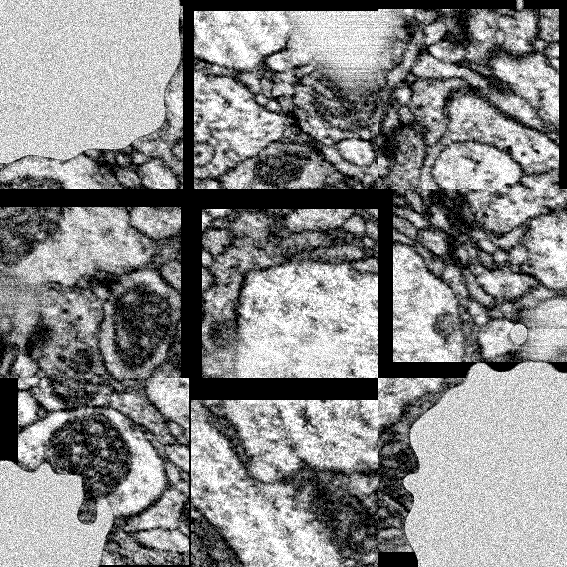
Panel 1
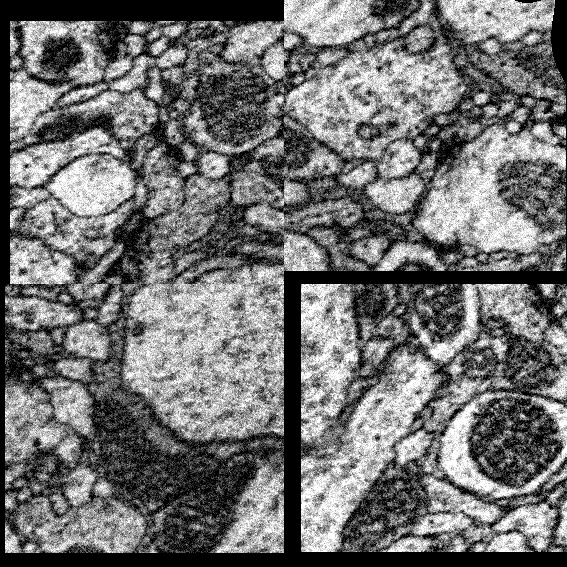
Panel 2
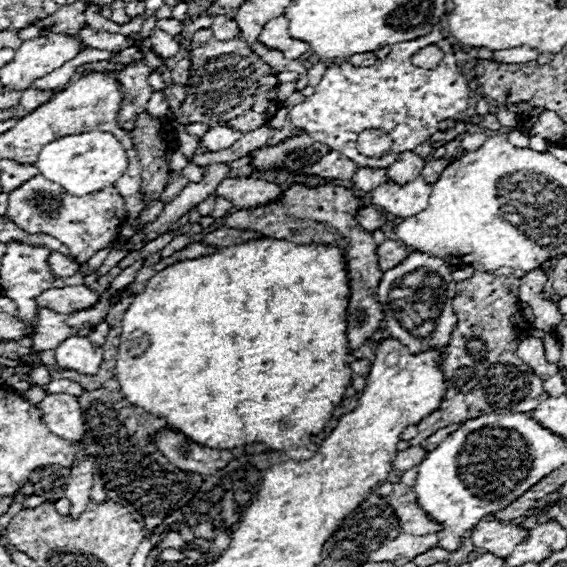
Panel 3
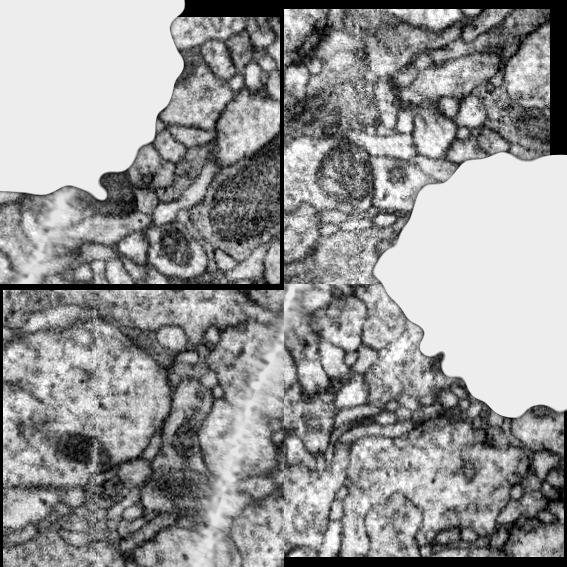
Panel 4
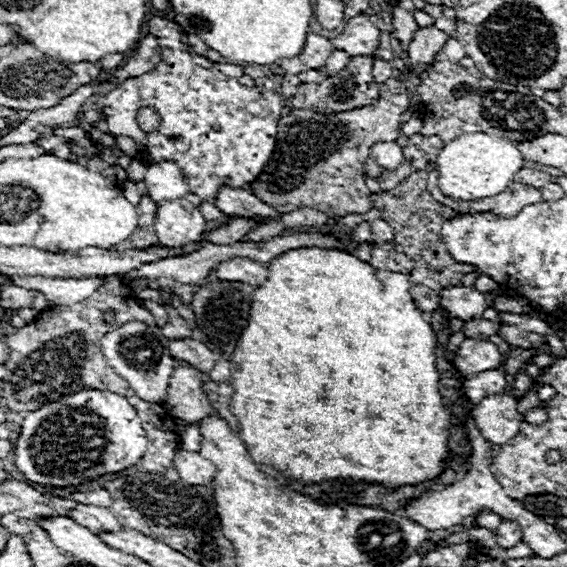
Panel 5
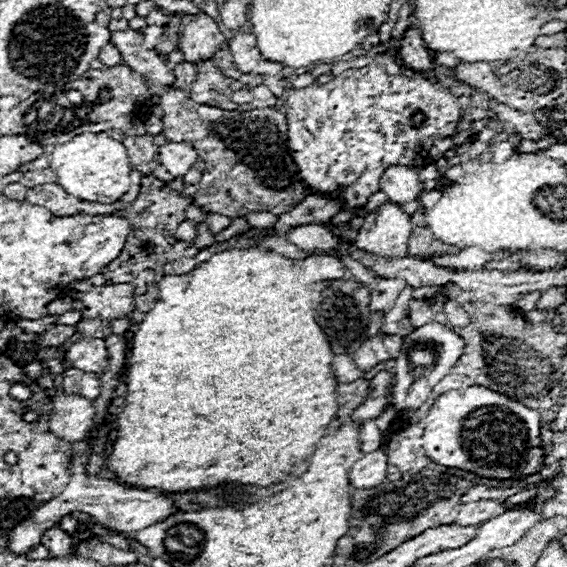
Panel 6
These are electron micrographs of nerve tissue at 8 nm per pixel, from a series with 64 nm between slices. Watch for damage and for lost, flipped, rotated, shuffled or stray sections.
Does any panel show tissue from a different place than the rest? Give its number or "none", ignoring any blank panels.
4

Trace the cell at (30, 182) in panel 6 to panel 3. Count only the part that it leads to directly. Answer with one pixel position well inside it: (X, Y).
(10, 175)

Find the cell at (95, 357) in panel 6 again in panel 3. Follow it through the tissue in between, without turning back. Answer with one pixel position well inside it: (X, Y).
(76, 353)

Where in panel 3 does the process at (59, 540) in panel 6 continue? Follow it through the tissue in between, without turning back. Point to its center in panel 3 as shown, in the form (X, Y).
(78, 491)

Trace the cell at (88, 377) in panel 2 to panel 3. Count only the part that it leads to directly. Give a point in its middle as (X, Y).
(68, 387)

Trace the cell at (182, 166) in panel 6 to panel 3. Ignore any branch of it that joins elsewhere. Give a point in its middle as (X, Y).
(220, 137)

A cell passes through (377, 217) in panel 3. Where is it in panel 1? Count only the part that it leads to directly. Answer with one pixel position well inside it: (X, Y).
(214, 242)

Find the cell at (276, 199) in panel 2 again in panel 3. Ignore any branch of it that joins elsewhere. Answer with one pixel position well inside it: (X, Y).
(301, 154)

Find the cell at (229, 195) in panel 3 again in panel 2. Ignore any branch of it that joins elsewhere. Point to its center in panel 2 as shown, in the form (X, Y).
(277, 222)

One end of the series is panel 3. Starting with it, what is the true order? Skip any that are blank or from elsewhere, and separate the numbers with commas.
3, 1, 2, 5, 6

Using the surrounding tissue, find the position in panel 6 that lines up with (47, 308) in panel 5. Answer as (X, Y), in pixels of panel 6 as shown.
(519, 308)

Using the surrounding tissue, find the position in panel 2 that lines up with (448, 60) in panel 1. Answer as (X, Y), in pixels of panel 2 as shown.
(119, 71)

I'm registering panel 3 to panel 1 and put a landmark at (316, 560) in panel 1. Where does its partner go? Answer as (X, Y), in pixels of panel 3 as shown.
(251, 539)

